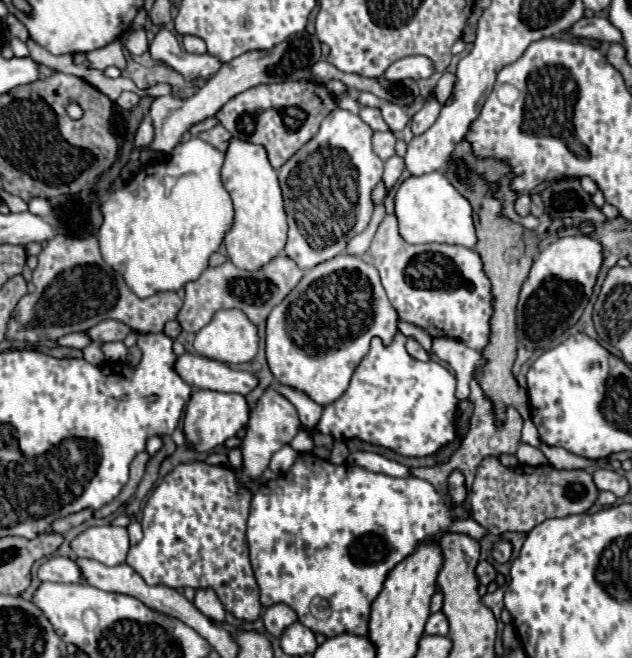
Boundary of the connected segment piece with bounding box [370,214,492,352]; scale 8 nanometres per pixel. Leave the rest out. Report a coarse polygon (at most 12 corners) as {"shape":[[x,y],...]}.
{"shape":[[390,214],[370,256],[400,320],[482,352],[480,256],[412,246]]}

